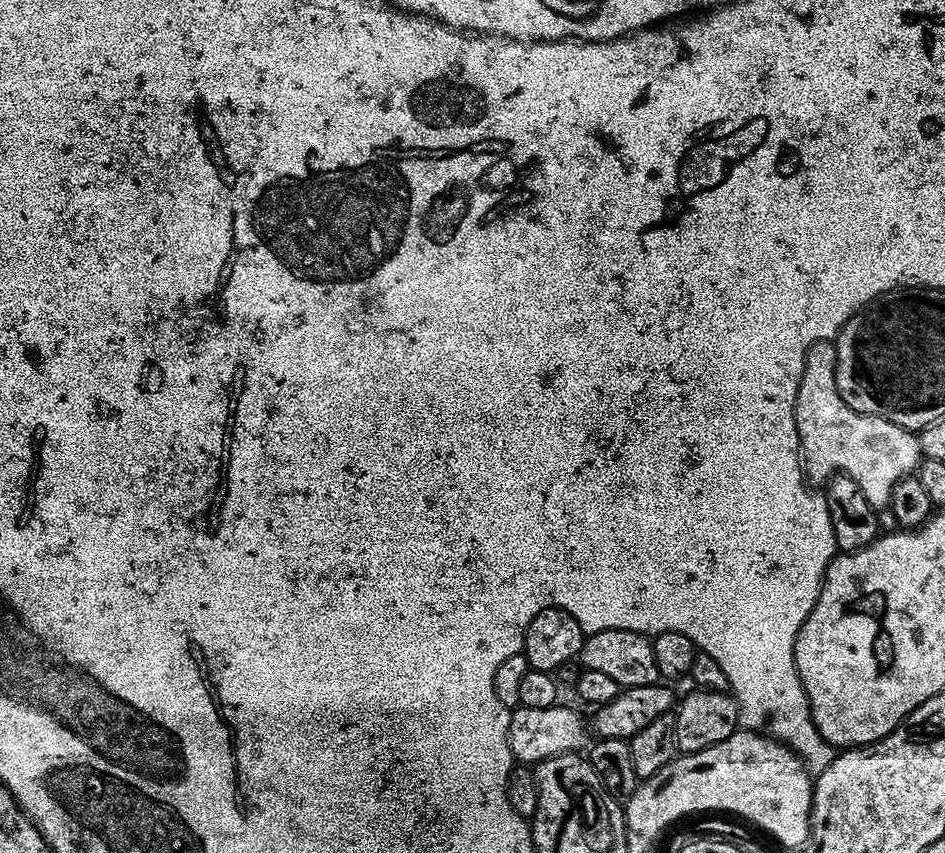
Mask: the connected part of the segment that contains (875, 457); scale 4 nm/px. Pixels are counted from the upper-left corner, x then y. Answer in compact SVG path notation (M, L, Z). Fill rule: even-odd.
M821 342L808 351L800 393L796 396L796 425L800 442L808 452L832 474L843 474L860 487L863 503L869 508L887 509L893 492L922 461L921 437L879 415L867 416L850 406L838 394L836 354L833 345Z

